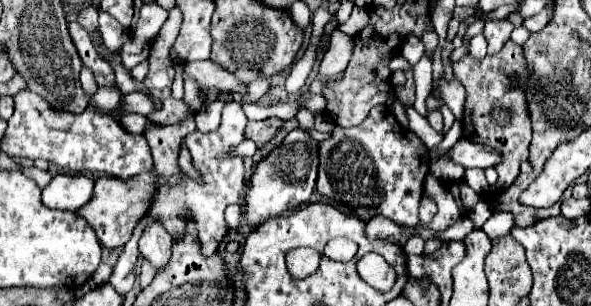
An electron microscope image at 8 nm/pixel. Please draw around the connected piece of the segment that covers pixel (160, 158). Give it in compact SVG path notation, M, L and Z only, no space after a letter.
M184 119L182 123L176 125L168 125L168 127L160 127L160 125L150 125L146 123L146 131L144 137L152 149L152 157L154 157L154 169L160 173L162 183L180 171L176 159L178 159L178 149L182 139L188 133L196 131L196 123L194 119Z

